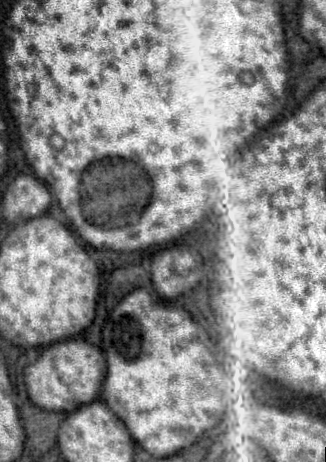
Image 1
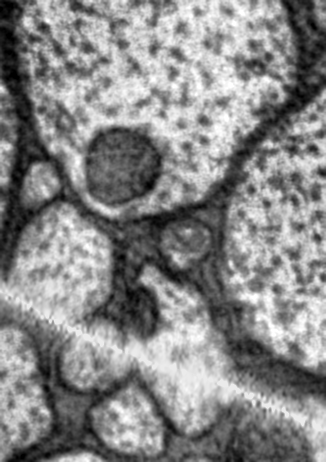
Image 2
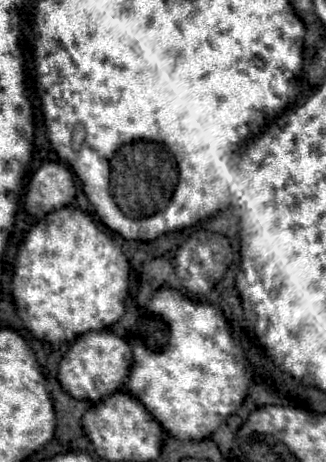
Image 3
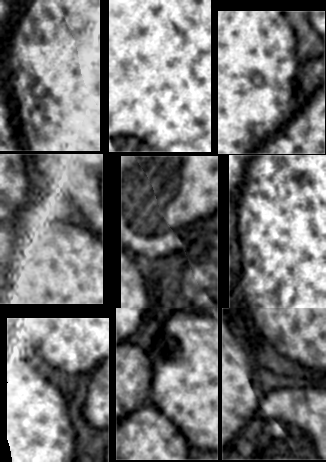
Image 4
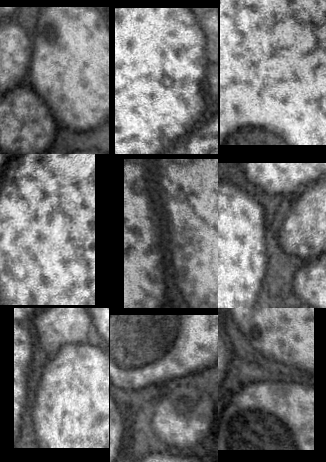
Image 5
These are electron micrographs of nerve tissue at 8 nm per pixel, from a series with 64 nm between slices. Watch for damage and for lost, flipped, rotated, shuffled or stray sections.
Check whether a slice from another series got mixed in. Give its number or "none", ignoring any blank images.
none

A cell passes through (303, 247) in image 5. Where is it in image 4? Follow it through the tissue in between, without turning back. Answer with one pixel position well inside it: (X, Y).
(120, 384)

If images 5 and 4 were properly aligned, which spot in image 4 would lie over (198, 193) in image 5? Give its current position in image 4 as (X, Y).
(53, 76)

